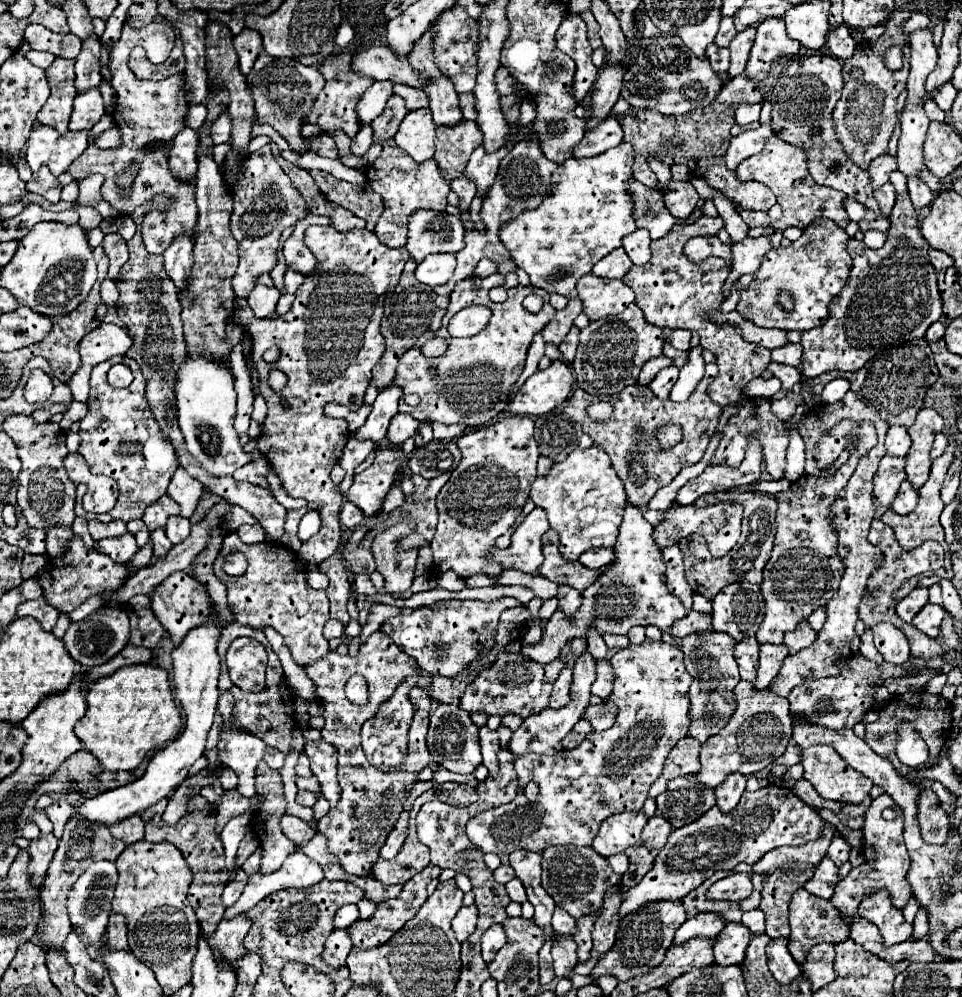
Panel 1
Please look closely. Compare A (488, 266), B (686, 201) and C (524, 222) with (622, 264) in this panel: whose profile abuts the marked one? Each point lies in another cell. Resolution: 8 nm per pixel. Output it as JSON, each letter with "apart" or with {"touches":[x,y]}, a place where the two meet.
{"A":"apart","B":"apart","C":{"touches":[605,255]}}

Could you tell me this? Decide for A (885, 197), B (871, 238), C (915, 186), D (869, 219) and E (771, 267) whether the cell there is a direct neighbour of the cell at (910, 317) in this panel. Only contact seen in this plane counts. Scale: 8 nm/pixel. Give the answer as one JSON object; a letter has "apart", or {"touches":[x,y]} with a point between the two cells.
{"A":{"touches":[895,198]},"B":{"touches":[878,247]},"C":{"touches":[909,194]},"D":{"touches":[889,225]},"E":{"touches":[839,292]}}

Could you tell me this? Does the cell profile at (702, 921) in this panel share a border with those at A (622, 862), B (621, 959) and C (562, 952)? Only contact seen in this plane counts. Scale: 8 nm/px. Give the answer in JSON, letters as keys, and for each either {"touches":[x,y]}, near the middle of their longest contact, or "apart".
{"A":"apart","B":{"touches":[677,930]},"C":"apart"}

